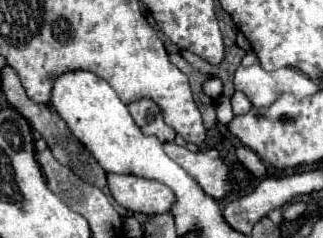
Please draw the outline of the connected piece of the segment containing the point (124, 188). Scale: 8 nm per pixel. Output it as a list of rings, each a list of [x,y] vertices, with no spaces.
[[[108,173],[108,187],[118,205],[142,215],[168,213],[174,203],[174,193],[168,193],[166,185],[136,175]]]

